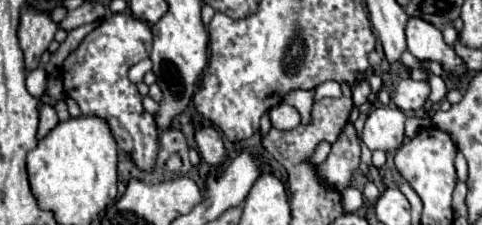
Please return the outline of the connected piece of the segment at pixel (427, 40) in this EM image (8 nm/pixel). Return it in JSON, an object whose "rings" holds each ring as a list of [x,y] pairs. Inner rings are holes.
{"rings":[[[408,19],[406,23],[406,41],[408,51],[416,59],[426,61],[440,61],[446,71],[450,71],[454,77],[460,77],[466,67],[462,59],[454,53],[452,47],[448,47],[442,39],[442,31],[438,27],[432,27],[432,23],[424,23],[424,19]]]}

